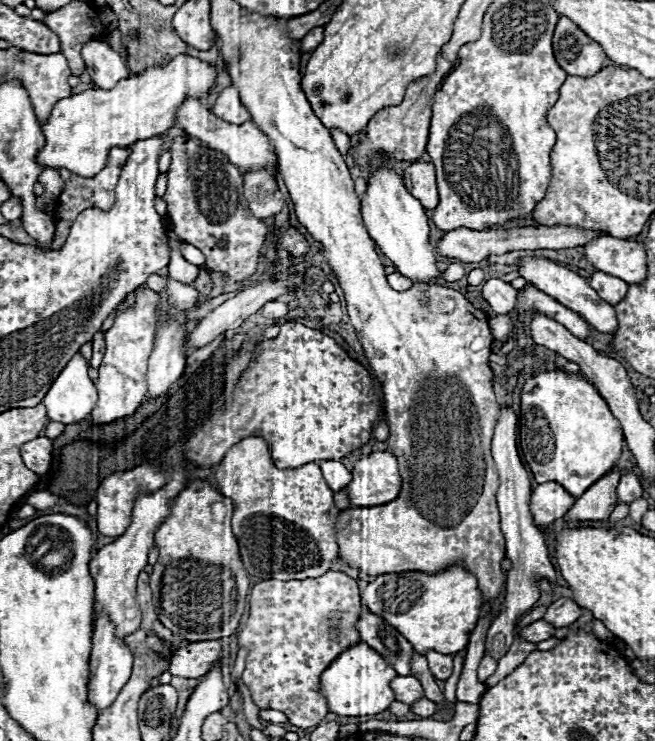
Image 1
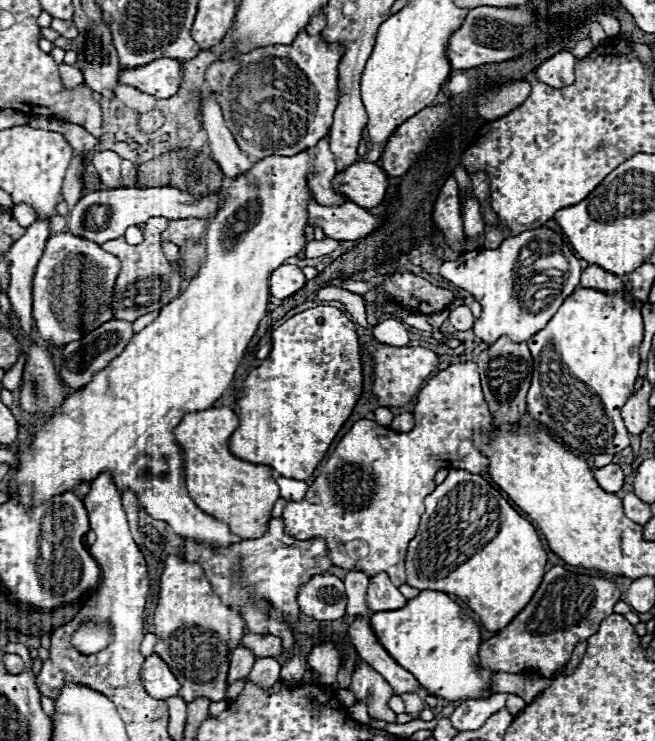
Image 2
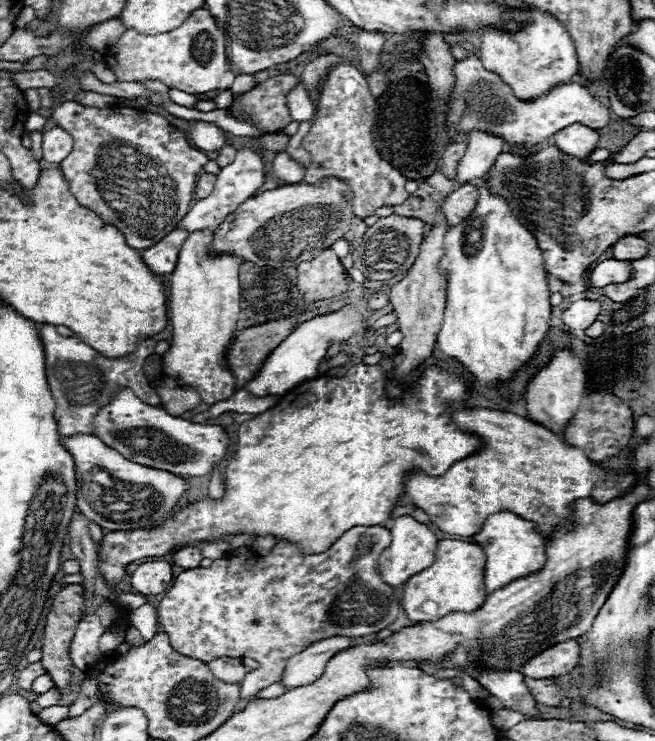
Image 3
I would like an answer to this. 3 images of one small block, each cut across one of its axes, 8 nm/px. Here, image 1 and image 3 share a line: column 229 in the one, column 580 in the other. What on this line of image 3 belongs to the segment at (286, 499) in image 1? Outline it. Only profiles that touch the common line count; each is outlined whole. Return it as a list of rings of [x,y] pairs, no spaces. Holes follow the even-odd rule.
[[[460,408],[450,412],[452,422],[482,440],[482,448],[454,462],[442,476],[428,476],[412,470],[406,480],[408,500],[424,510],[432,524],[448,534],[474,536],[488,514],[510,510],[526,520],[532,520],[544,538],[570,516],[570,504],[576,498],[592,496],[598,502],[608,502],[622,496],[632,484],[632,474],[616,474],[600,470],[586,454],[568,446],[544,426],[520,418],[510,412],[488,408]]]

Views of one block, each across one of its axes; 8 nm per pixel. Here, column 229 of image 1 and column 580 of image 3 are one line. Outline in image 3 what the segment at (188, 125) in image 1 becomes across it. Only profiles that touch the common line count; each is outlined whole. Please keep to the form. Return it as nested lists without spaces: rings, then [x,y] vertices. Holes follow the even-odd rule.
[[[576,122],[574,126],[566,126],[566,130],[558,130],[558,134],[552,134],[548,138],[548,142],[556,144],[562,152],[582,160],[596,148],[598,130],[592,130],[592,128]]]

